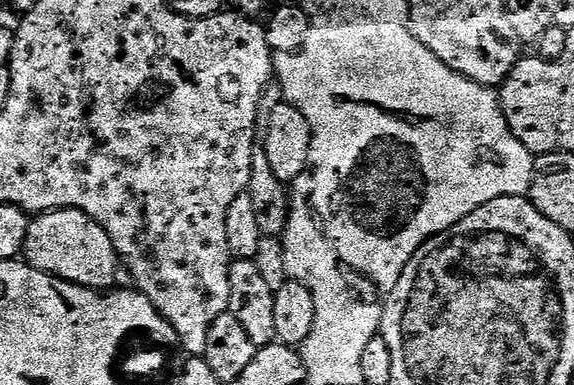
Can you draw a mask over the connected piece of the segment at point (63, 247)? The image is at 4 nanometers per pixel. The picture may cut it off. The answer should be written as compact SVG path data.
M75 208L44 212L31 219L24 260L49 276L59 276L61 280L95 290L113 289L117 285L114 283L118 280L118 268L120 272L118 252L104 226Z

